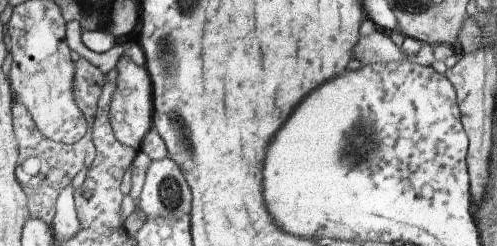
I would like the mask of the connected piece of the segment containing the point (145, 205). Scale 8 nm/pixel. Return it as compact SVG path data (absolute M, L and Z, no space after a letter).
M169 155L149 165L140 195L140 206L149 219L176 219L190 214L192 192Z

